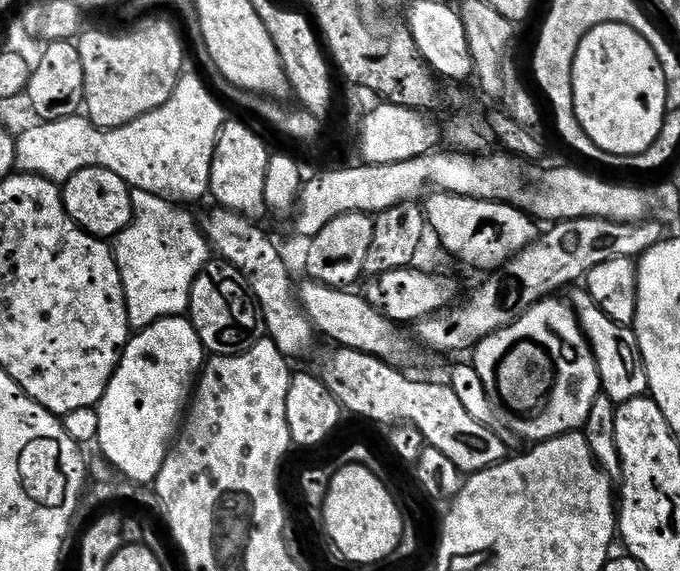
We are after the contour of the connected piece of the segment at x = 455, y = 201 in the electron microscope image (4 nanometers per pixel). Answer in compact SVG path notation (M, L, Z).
M433 190L423 197L422 207L427 227L436 233L449 257L456 259L457 256L462 263L469 264L472 268L500 269L513 260L522 249L529 248L538 235L537 221L529 213L515 208L513 204L501 204L499 200L479 200Z

